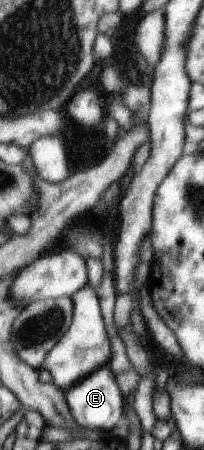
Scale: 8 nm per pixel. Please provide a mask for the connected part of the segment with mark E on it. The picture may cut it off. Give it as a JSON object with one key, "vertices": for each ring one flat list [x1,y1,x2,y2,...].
{"vertices":[[109,365,101,366,95,370,93,374,89,374,75,384,69,392,66,393,67,405,73,414,73,418,85,428,98,428,101,430,113,431,116,426,123,422,124,414,123,408,125,406,125,396,115,380,115,374,109,370]]}

